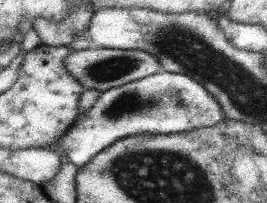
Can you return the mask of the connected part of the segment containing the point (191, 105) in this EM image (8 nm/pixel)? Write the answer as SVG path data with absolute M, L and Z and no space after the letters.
M161 71L98 93L91 107L78 112L66 133L49 148L65 155L78 170L118 139L140 134L169 135L192 131L198 127L211 127L222 118L220 105L200 83L188 75Z

